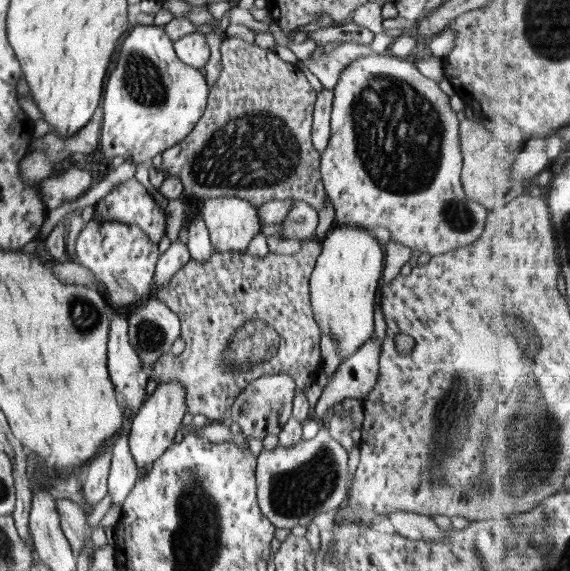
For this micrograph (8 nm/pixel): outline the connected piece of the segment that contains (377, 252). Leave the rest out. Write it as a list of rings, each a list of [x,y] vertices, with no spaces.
[[[334,225],[324,238],[309,278],[309,295],[321,334],[332,336],[341,359],[353,355],[374,335],[375,302],[382,287],[385,256],[374,233],[365,227]]]

